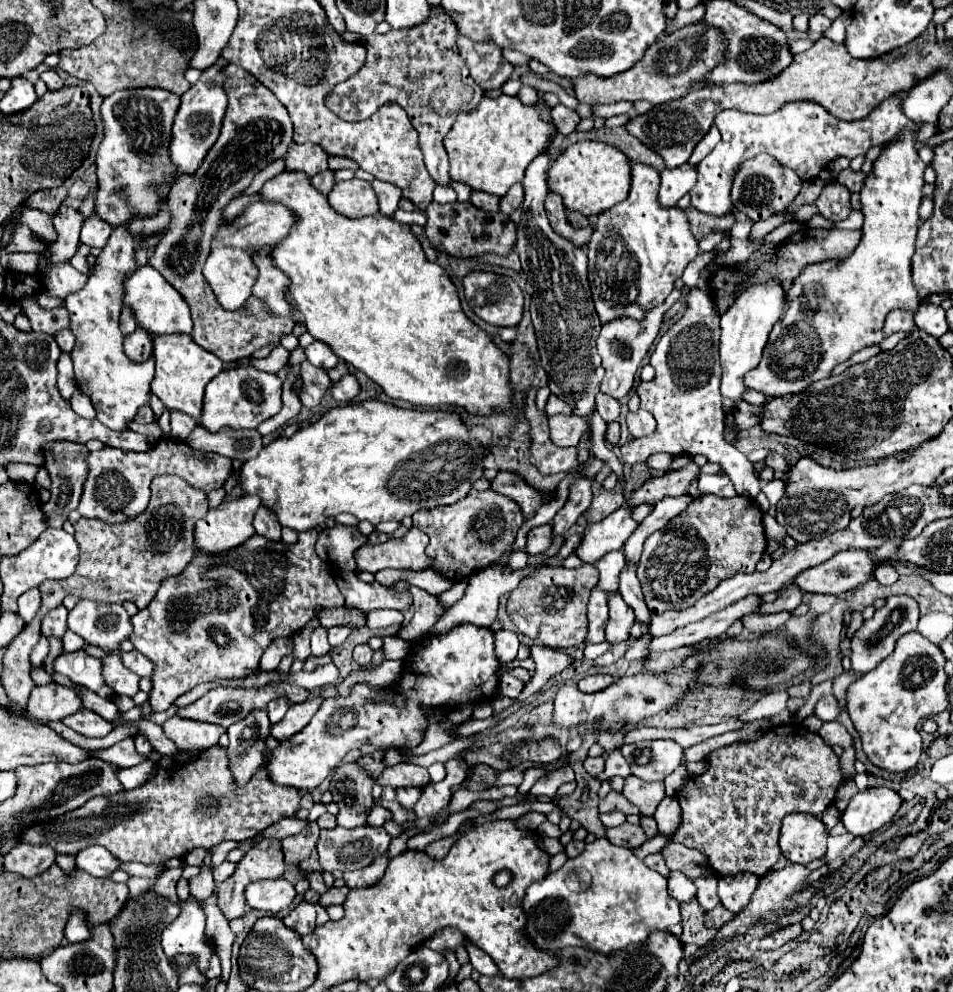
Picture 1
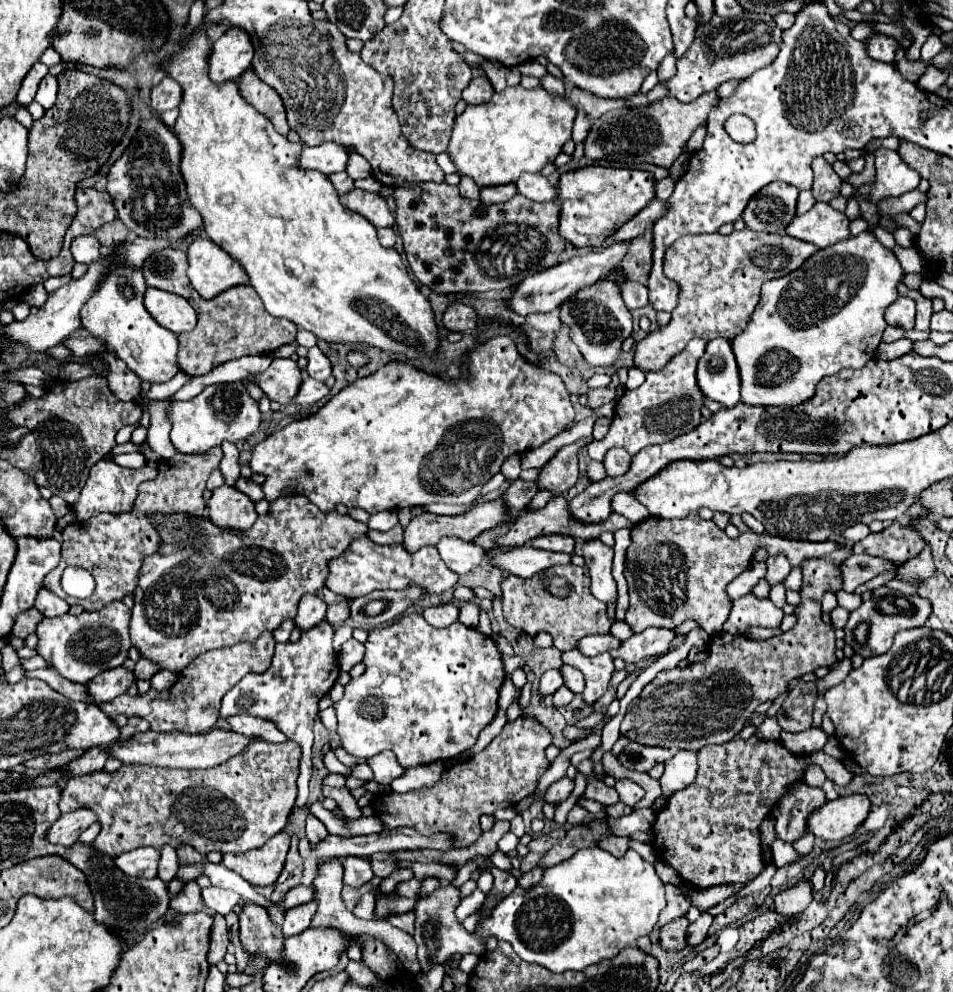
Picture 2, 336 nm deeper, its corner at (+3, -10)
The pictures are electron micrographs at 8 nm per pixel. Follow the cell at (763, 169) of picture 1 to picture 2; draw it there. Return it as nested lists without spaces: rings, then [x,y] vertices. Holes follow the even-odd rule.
[[[787,182],[767,184],[749,200],[743,212],[747,228],[785,234],[785,228],[797,214],[797,196],[799,190]]]

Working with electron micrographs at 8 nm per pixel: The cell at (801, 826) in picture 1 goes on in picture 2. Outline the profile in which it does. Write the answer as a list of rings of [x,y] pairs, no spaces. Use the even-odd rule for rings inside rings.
[[[805,782],[799,786],[791,786],[787,794],[773,806],[775,830],[777,838],[785,842],[795,842],[807,832],[807,816],[821,808],[827,802],[825,792],[821,788],[813,788]]]

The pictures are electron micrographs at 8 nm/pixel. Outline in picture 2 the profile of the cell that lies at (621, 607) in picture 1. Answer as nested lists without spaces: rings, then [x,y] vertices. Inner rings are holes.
[[[593,538],[591,542],[585,542],[581,550],[583,550],[585,566],[591,574],[593,596],[605,604],[609,604],[611,600],[617,600],[617,584],[611,576],[613,548],[603,544],[599,538]]]

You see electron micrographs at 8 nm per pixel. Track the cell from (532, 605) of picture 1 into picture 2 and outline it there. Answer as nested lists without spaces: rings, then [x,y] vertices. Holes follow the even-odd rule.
[[[551,566],[531,578],[507,576],[501,584],[501,592],[505,620],[513,628],[521,628],[529,636],[535,636],[541,630],[551,632],[553,646],[561,652],[573,650],[577,640],[581,640],[583,636],[609,634],[611,620],[607,616],[607,606],[591,594],[585,566]]]

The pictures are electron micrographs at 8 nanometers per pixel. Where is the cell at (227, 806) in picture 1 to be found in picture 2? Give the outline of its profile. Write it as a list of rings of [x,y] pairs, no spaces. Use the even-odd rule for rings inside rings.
[[[253,742],[247,752],[227,760],[211,770],[167,770],[153,766],[127,766],[123,764],[115,772],[91,772],[67,780],[61,790],[59,808],[61,812],[73,812],[81,806],[91,808],[101,824],[101,834],[95,838],[93,846],[105,854],[119,856],[123,852],[153,846],[161,850],[165,844],[177,848],[179,844],[191,844],[201,854],[211,850],[217,852],[247,852],[263,846],[271,836],[281,832],[287,824],[297,798],[295,780],[299,774],[301,748],[295,742],[275,744],[275,742]]]

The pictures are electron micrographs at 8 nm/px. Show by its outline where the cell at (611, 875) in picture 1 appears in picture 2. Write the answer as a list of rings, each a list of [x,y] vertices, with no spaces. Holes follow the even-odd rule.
[[[583,848],[561,864],[547,868],[537,886],[523,890],[515,888],[505,900],[501,900],[491,918],[477,926],[483,938],[495,936],[513,946],[515,954],[531,964],[539,964],[551,972],[585,970],[605,958],[615,958],[623,948],[635,944],[637,938],[649,936],[659,912],[665,908],[663,882],[655,874],[653,864],[645,862],[635,850],[627,850],[625,856],[615,858],[601,848]]]

